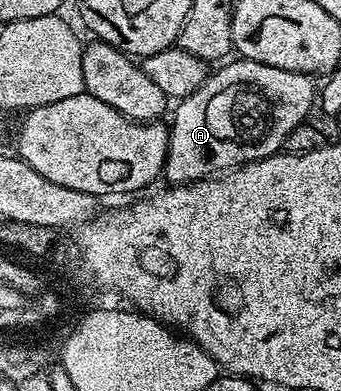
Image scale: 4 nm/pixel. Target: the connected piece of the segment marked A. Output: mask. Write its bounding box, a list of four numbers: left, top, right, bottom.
[164,58,316,185]

